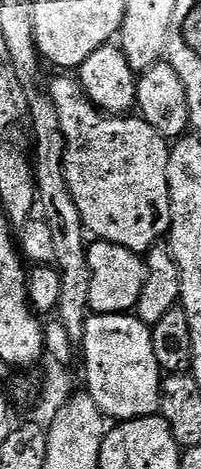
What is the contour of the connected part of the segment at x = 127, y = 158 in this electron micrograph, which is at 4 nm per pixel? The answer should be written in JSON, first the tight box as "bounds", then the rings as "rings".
{"bounds":[47,73,173,253],"rings":[[[61,73],[47,94],[53,100],[59,125],[65,138],[65,176],[71,197],[79,205],[86,232],[94,240],[114,243],[128,251],[149,253],[161,238],[170,234],[173,225],[171,197],[169,196],[170,144],[150,123],[140,117],[103,117],[90,103],[76,78],[68,79]]]}

